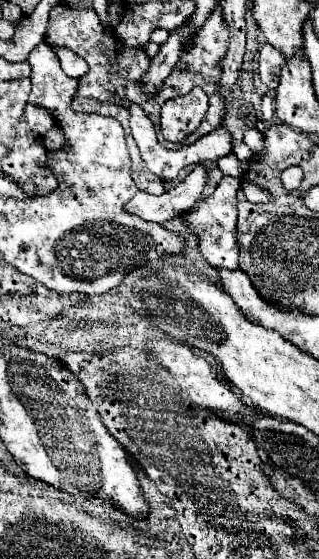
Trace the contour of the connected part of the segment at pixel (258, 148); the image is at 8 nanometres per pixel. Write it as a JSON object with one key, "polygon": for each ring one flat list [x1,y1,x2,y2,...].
{"polygon":[[246,130,242,140,244,140,244,144,248,144,252,148,254,154,260,154,262,152,262,146,264,144,262,144,262,134,258,130]]}

